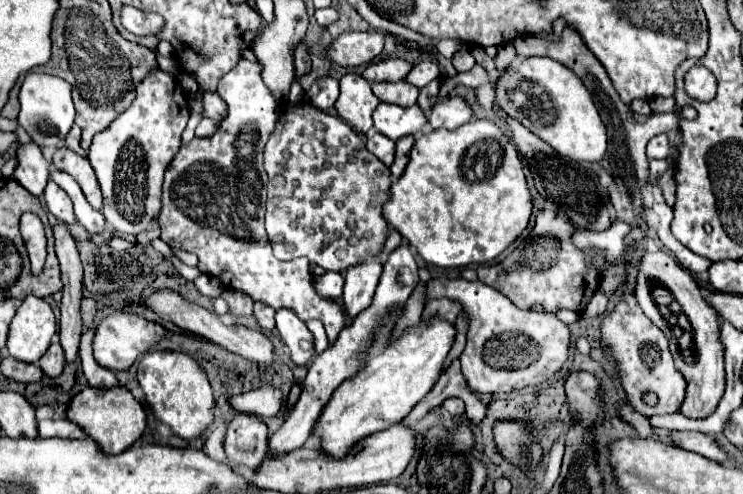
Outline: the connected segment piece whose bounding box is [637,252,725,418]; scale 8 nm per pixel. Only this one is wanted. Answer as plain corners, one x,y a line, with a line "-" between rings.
645,252
637,278
637,302
647,318
667,336
675,368
687,382
679,412
689,418
709,416
725,392
725,348
719,338
721,316
707,302
705,290
671,254

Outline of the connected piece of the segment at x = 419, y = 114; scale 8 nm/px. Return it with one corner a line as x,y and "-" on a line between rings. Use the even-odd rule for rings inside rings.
381,102
373,112
373,122
375,122
375,128
383,136
397,142
403,136
419,132
421,126
427,122
427,118
417,104
413,104
409,108
401,108
395,104

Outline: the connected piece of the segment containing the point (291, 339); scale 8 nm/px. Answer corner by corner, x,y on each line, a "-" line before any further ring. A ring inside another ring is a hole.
279,310
275,320
279,336
291,350
291,360
295,362
295,366
305,366
315,356
313,334
307,330
305,322
301,322
291,310

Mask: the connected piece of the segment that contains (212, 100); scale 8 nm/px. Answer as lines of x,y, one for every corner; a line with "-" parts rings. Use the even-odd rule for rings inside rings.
207,92
203,98
203,104
205,104
205,116
207,118
213,118
219,122
225,116
225,102
221,102
217,92

